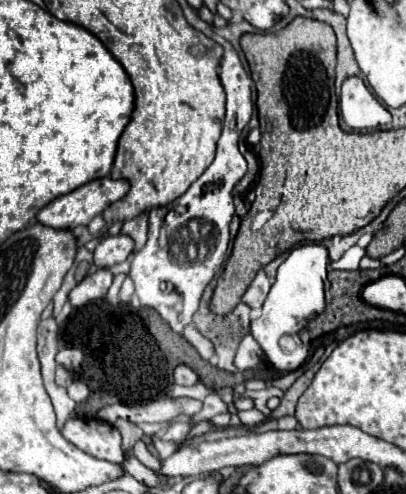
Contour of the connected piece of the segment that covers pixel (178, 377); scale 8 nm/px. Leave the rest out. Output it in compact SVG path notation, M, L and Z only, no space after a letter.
M178 364L174 368L174 384L180 384L180 386L194 386L198 384L200 378L198 374L188 366L188 364Z

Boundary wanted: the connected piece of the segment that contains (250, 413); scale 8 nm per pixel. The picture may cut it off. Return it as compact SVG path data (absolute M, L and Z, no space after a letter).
M256 408L246 410L246 412L238 412L238 418L240 418L242 426L246 426L246 428L254 428L266 420L266 416L262 412L258 412Z

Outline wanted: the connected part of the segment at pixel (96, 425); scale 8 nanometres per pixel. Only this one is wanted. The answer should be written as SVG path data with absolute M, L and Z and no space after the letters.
M74 418L66 422L66 426L62 428L62 436L94 458L114 464L122 464L126 458L120 448L120 432L116 432L116 428L108 422L94 418Z

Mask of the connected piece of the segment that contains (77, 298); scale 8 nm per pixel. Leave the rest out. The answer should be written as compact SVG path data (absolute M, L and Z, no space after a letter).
M98 268L94 274L88 274L82 282L78 282L70 294L68 294L68 302L72 306L84 306L90 300L102 298L106 296L108 288L112 284L112 274L108 268Z

